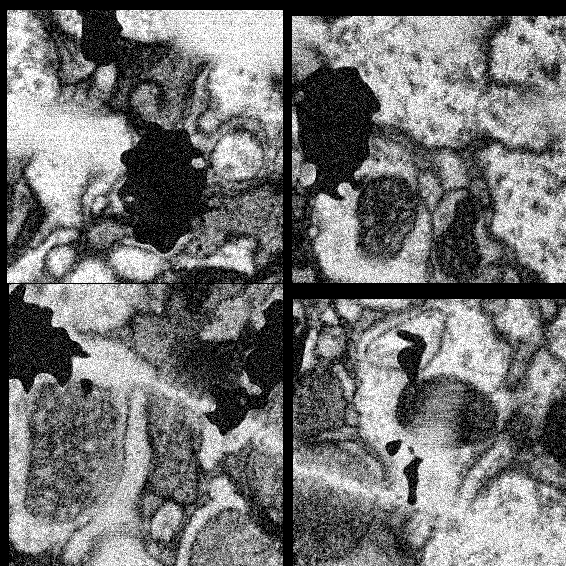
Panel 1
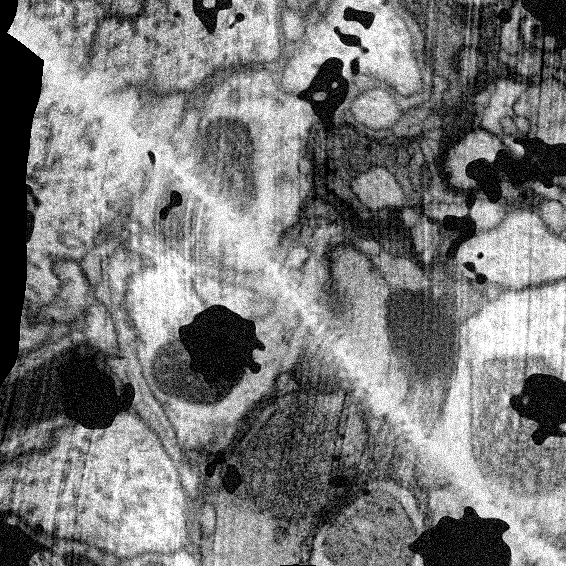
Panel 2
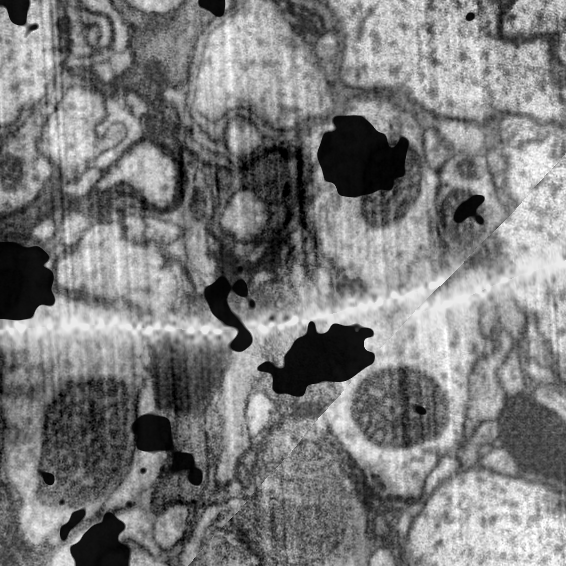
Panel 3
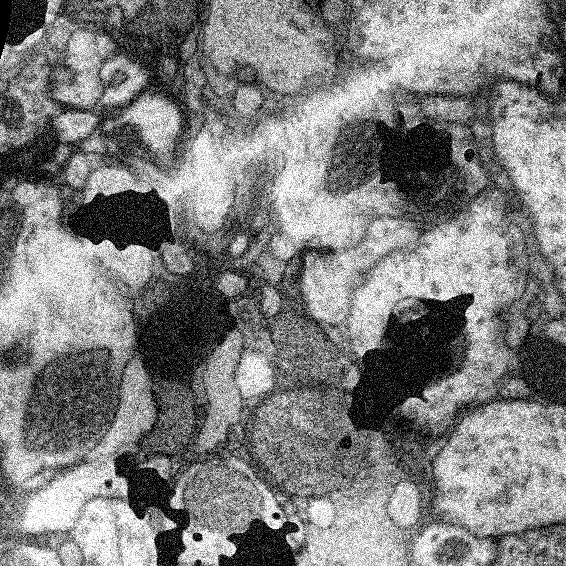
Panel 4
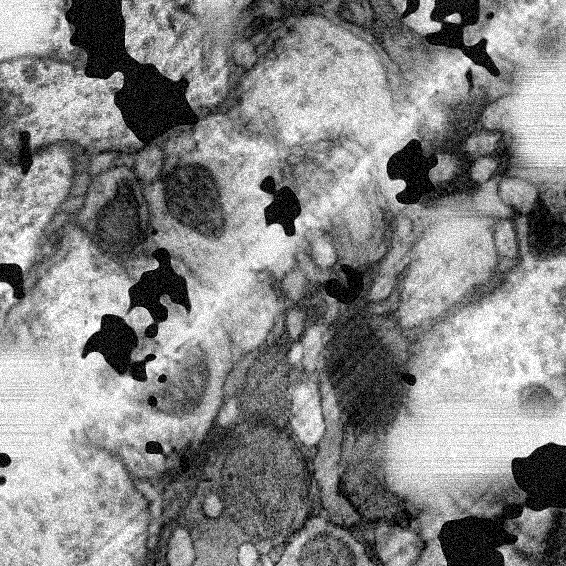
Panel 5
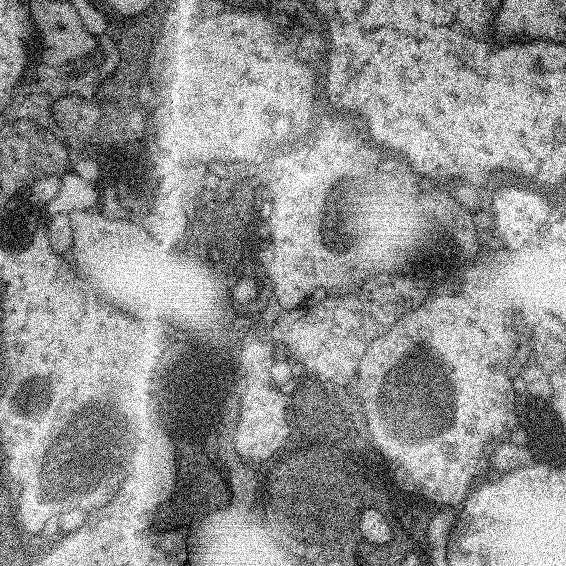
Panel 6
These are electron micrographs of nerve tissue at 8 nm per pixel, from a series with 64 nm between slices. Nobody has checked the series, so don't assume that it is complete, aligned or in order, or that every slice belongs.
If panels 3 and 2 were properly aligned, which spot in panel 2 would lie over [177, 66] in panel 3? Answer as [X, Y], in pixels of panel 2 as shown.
[444, 55]

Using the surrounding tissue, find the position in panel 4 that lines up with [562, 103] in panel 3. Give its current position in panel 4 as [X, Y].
[547, 65]

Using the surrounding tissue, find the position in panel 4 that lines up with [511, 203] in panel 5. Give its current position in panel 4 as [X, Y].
[76, 136]

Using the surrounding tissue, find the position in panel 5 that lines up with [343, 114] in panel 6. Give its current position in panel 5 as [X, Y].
[206, 110]

